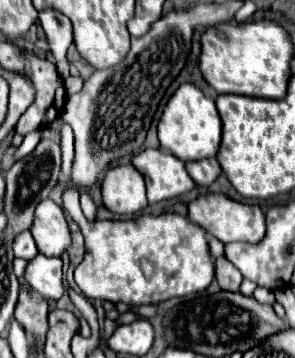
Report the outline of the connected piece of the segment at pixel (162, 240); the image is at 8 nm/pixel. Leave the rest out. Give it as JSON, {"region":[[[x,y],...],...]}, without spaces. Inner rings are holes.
{"region":[[[74,189],[64,191],[62,199],[64,209],[80,225],[86,239],[86,257],[74,271],[76,285],[86,297],[112,303],[122,301],[128,305],[162,303],[172,297],[186,297],[190,293],[206,291],[206,287],[214,281],[216,269],[206,241],[206,231],[196,223],[190,223],[186,217],[178,213],[162,213],[142,215],[130,221],[97,219],[90,222],[82,215]],[[144,274],[147,278],[153,274],[154,277],[146,279]]]}

